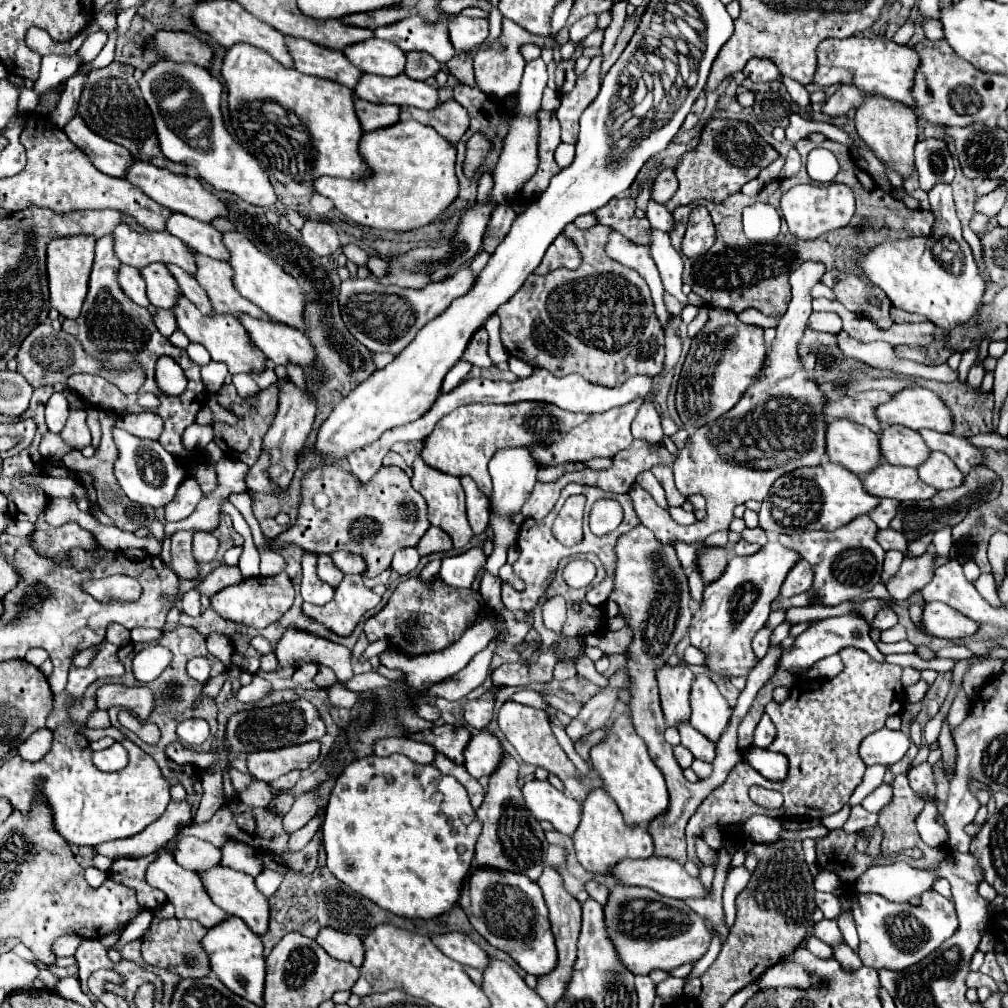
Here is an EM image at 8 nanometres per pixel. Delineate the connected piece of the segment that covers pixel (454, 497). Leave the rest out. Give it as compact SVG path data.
M416 455L414 459L414 475L412 475L412 487L426 499L428 503L428 521L434 525L434 527L440 527L444 529L452 541L454 541L454 547L464 547L470 537L472 537L472 529L470 529L470 523L466 519L466 507L464 507L464 491L462 491L462 485L460 485L460 479L454 477L454 475L446 475L430 465L426 465L426 461Z

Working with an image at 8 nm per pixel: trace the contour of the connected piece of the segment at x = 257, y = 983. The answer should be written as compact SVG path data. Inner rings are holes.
M226 915L218 925L208 929L202 939L202 949L210 959L210 969L218 975L218 979L240 997L262 1005L262 989L264 989L264 955L262 955L262 939L248 929L248 925L236 917Z

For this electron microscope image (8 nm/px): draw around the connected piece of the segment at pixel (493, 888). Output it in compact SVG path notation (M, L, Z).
M472 869L462 885L458 903L466 911L472 927L494 947L506 951L526 973L536 977L554 969L558 957L554 935L548 923L548 909L538 883L522 873L500 869Z

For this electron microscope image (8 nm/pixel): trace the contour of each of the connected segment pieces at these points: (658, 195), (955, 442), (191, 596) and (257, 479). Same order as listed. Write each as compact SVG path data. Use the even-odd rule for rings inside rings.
M662 169L656 177L652 197L658 199L658 203L664 205L676 193L676 189L678 189L678 179L676 179L674 169Z
M922 429L918 433L922 435L922 439L926 441L926 445L930 449L946 453L964 475L968 475L970 469L982 461L980 449L968 445L962 437L954 437L950 433L938 433L938 431L930 431L930 429Z
M190 589L190 591L182 593L182 597L180 597L180 607L182 607L182 611L190 617L200 615L202 612L200 593L198 593L196 589Z
M266 451L260 453L260 459L254 467L250 467L250 473L248 473L248 489L254 489L254 491L266 491L270 495L276 495L280 497L280 489L276 485L270 483L268 476L268 468L270 467L270 455Z

